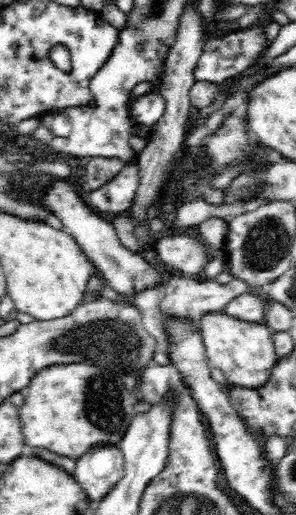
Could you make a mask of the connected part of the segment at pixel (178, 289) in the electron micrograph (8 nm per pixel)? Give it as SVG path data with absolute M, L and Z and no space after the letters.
M169 277L163 281L161 285L163 299L159 303L161 315L163 315L163 327L167 330L167 323L175 322L189 322L193 326L194 334L201 335L200 321L204 315L212 314L213 312L221 312L223 307L237 295L241 293L259 293L259 288L253 288L243 282L234 278L229 283L221 284L215 280L203 278L202 280L187 278L187 277Z

